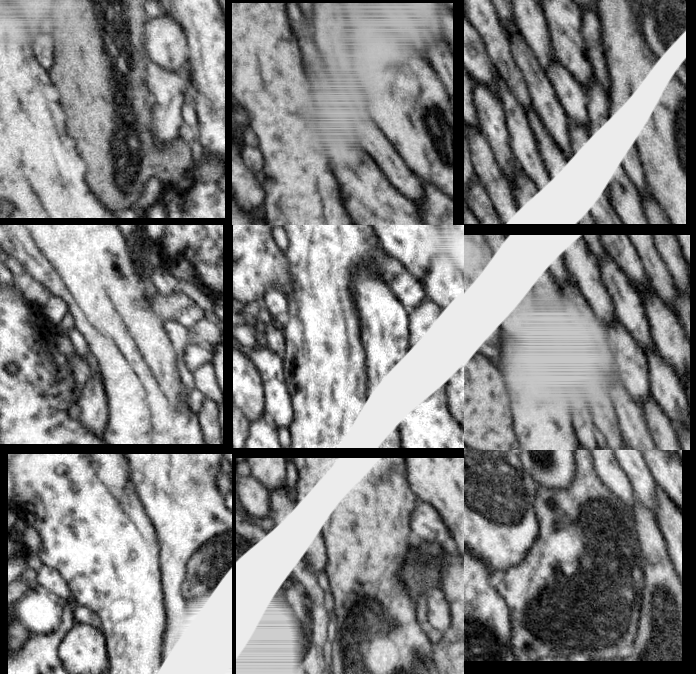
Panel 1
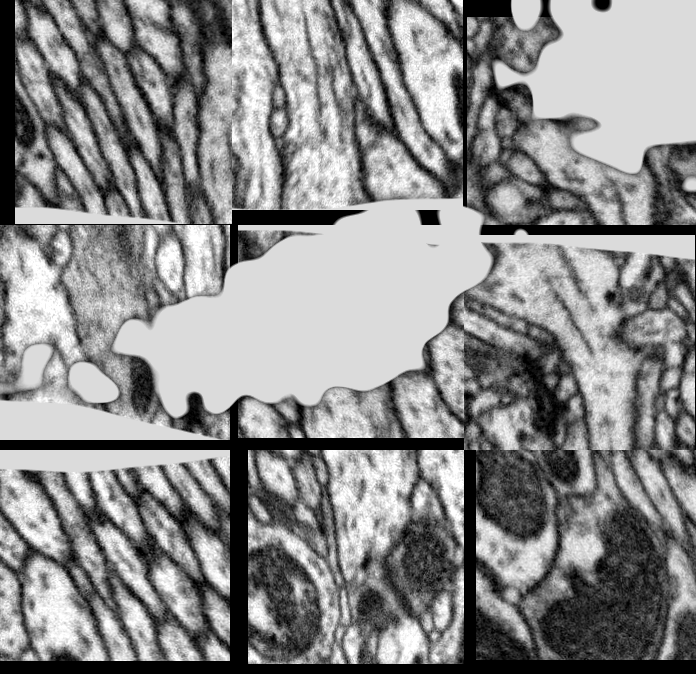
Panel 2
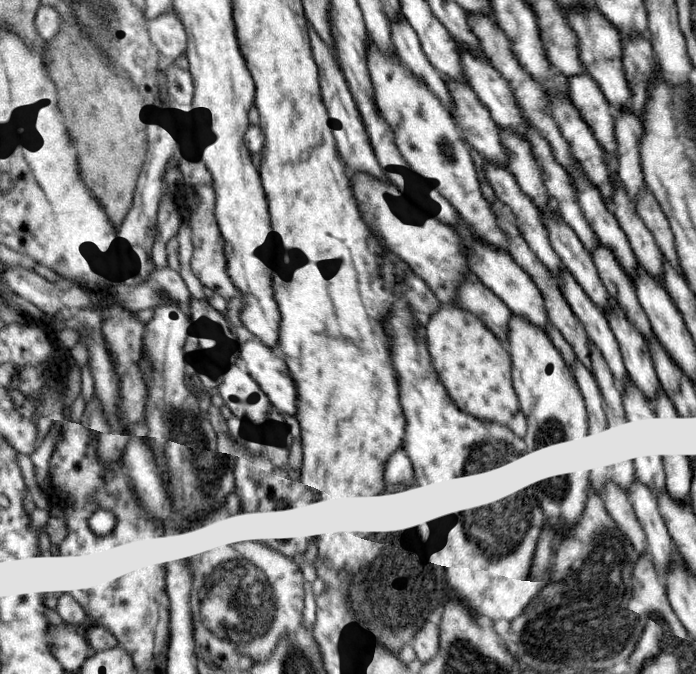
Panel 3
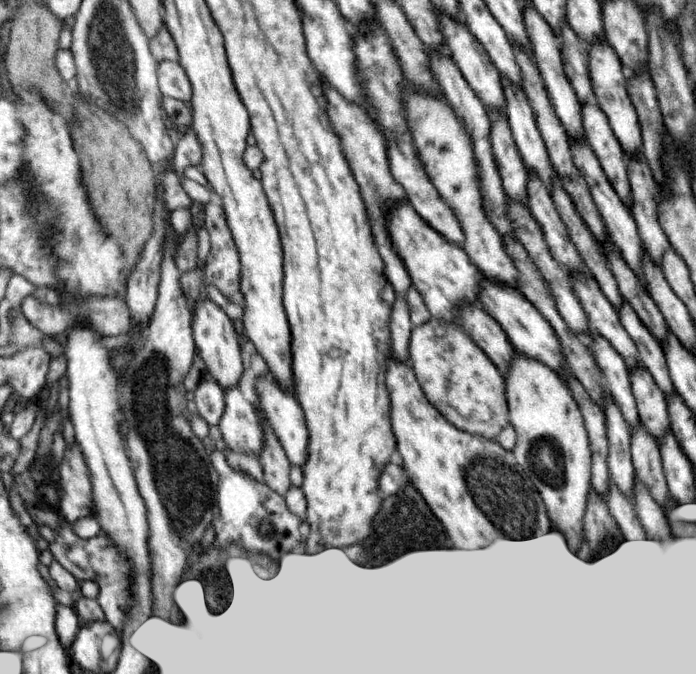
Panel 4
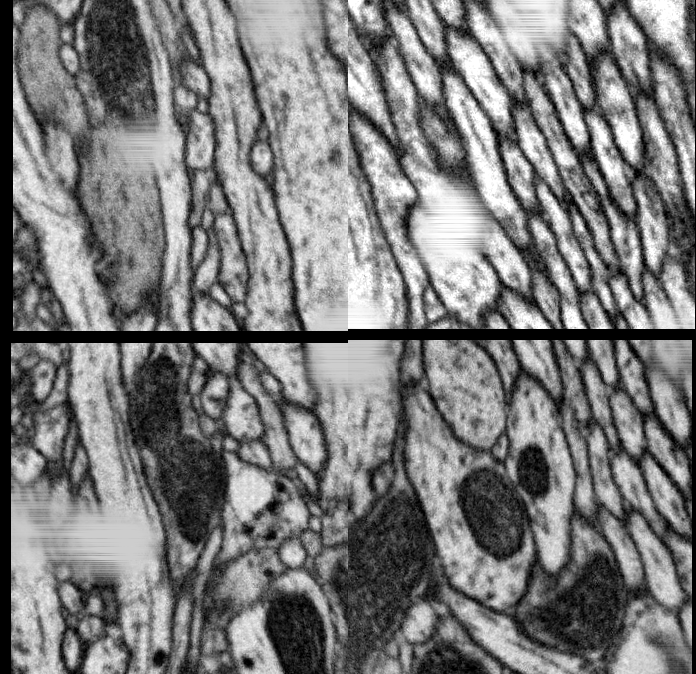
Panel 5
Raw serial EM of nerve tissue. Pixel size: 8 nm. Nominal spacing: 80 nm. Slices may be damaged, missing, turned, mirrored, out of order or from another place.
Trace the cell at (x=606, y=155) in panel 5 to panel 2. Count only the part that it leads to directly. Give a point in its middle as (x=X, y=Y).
(x=149, y=78)

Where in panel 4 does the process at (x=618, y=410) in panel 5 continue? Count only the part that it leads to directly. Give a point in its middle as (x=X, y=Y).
(x=651, y=404)

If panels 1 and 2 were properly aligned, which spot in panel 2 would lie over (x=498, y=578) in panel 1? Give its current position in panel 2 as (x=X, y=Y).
(x=518, y=592)

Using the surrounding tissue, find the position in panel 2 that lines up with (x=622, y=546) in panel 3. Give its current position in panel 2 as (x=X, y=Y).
(x=649, y=549)

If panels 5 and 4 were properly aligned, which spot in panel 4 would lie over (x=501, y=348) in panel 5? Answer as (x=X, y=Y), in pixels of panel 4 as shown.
(x=495, y=343)

